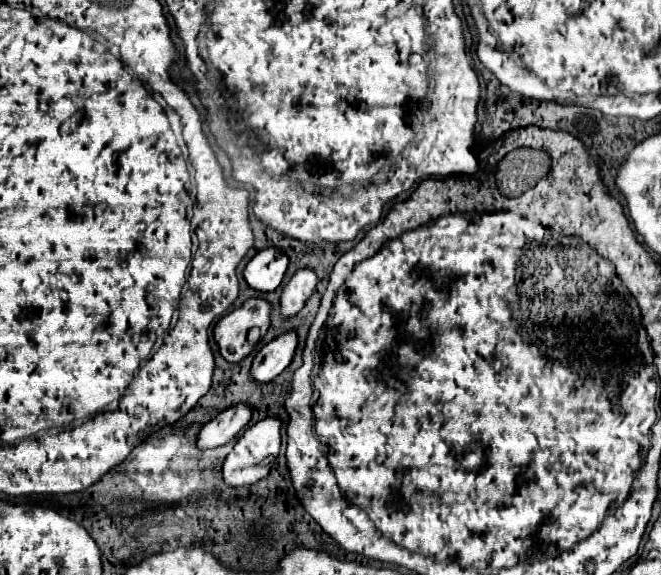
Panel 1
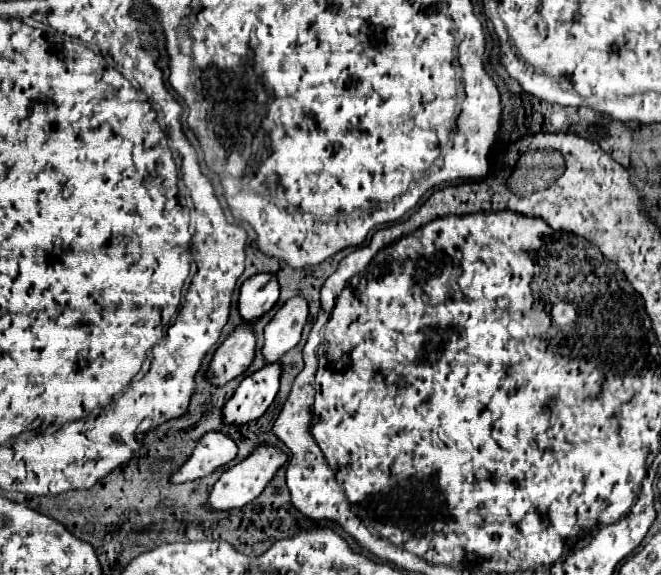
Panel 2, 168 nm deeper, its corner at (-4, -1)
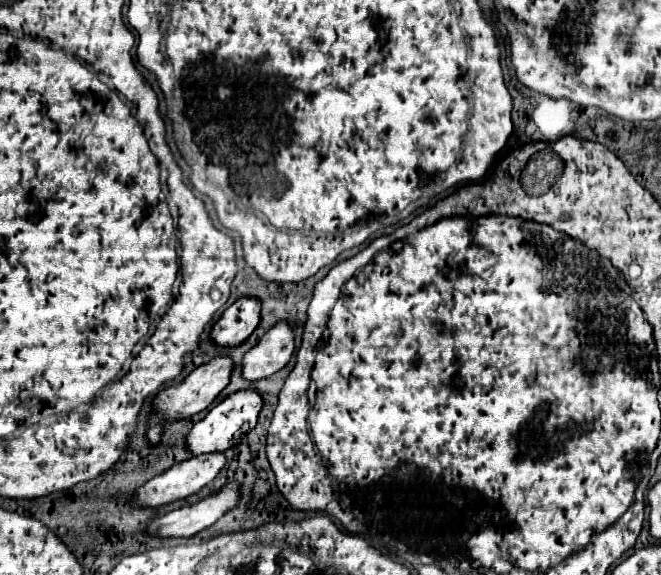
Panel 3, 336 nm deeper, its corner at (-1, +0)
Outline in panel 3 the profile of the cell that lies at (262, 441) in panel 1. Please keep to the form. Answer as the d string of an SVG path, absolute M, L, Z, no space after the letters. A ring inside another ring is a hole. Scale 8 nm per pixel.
M228 482L226 486L222 486L220 492L210 494L196 504L186 504L178 510L172 510L172 512L156 518L148 526L148 532L154 536L160 536L160 538L170 538L170 536L190 538L190 536L210 528L228 510L236 508L242 498L240 488L242 488L240 482Z

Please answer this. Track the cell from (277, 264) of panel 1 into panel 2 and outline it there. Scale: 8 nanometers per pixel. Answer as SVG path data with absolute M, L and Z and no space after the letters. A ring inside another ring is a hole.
M257 273L249 277L239 295L239 315L243 321L251 323L263 317L279 299L279 283L269 273Z

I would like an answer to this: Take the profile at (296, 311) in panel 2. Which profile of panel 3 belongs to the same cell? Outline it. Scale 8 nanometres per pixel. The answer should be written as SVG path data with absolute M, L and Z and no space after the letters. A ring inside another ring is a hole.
M288 320L276 322L244 356L242 376L258 380L284 368L294 352L294 330Z

